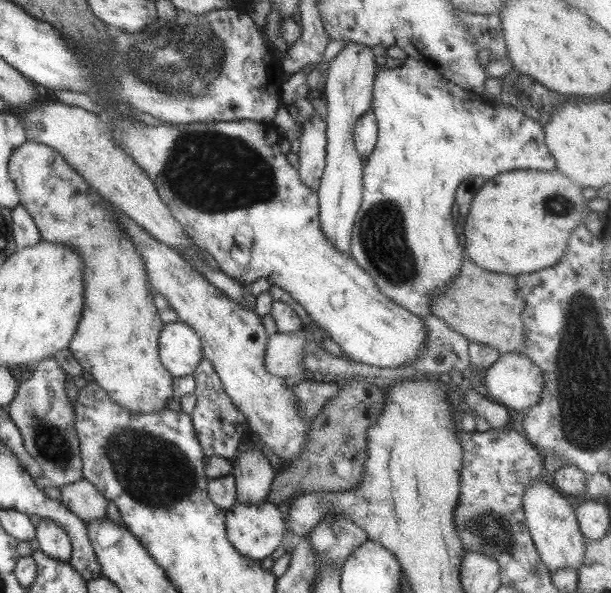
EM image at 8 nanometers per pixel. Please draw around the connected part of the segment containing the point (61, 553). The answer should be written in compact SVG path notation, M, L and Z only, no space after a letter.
M41 519L35 528L38 548L51 559L68 563L72 547L63 529L50 519Z

